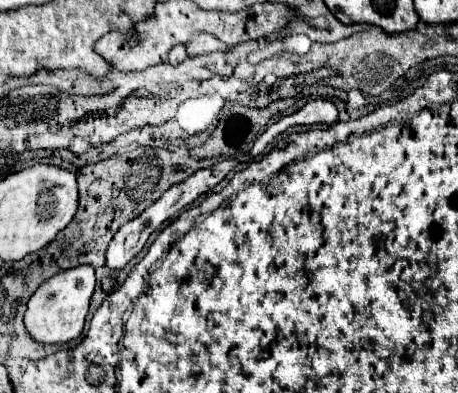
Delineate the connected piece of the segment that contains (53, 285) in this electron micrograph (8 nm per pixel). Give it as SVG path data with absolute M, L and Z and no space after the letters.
M79 265L67 271L61 271L47 279L27 303L25 327L29 335L45 345L65 345L77 339L85 325L85 315L89 311L89 301L95 289L95 269L89 265Z

